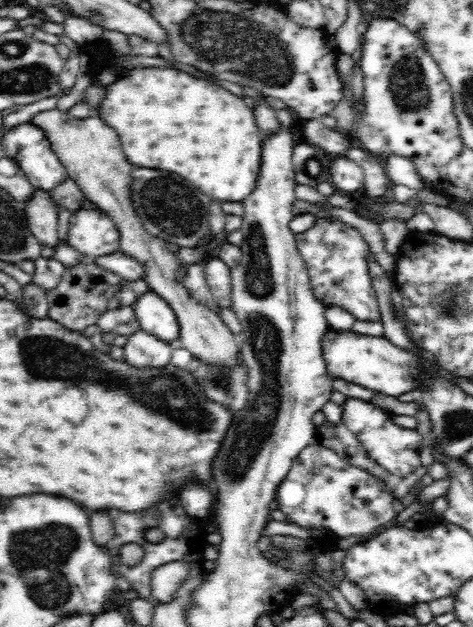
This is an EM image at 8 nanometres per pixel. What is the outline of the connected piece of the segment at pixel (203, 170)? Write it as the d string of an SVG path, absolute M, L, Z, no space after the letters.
M132 67L132 69L128 69L126 73L122 73L122 69L118 71L118 75L122 75L122 77L118 77L114 83L110 83L108 87L106 87L106 95L104 95L104 99L98 103L98 111L96 111L96 117L98 119L102 119L108 127L112 127L112 129L116 129L116 133L118 133L118 139L120 139L120 143L122 143L122 151L126 153L126 157L128 157L128 161L130 163L134 163L134 165L138 165L138 167L148 167L148 169L162 169L162 171L170 171L170 173L176 173L176 175L180 175L180 177L184 177L184 179L188 179L194 187L198 187L202 193L206 193L206 195L210 195L214 201L244 201L254 189L256 189L256 185L254 185L254 179L258 179L256 175L258 175L258 171L260 171L260 151L262 151L262 139L260 139L260 133L258 133L258 127L256 127L256 117L254 117L254 113L246 107L246 103L242 101L242 99L238 99L236 95L232 95L232 93L228 93L226 89L222 89L222 87L214 87L214 85L208 85L208 83L204 83L202 79L196 79L196 77L190 77L188 73L184 73L184 71L176 71L174 67Z

